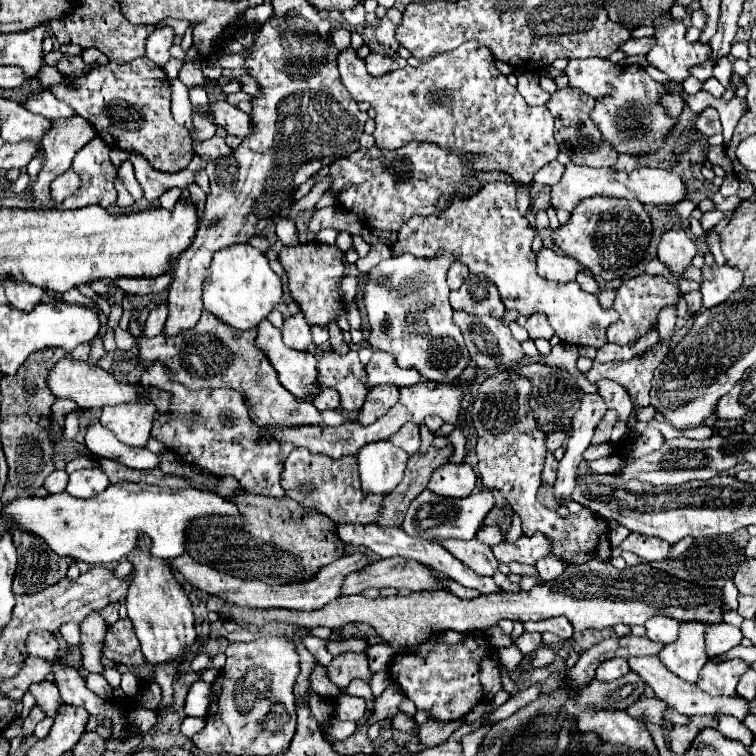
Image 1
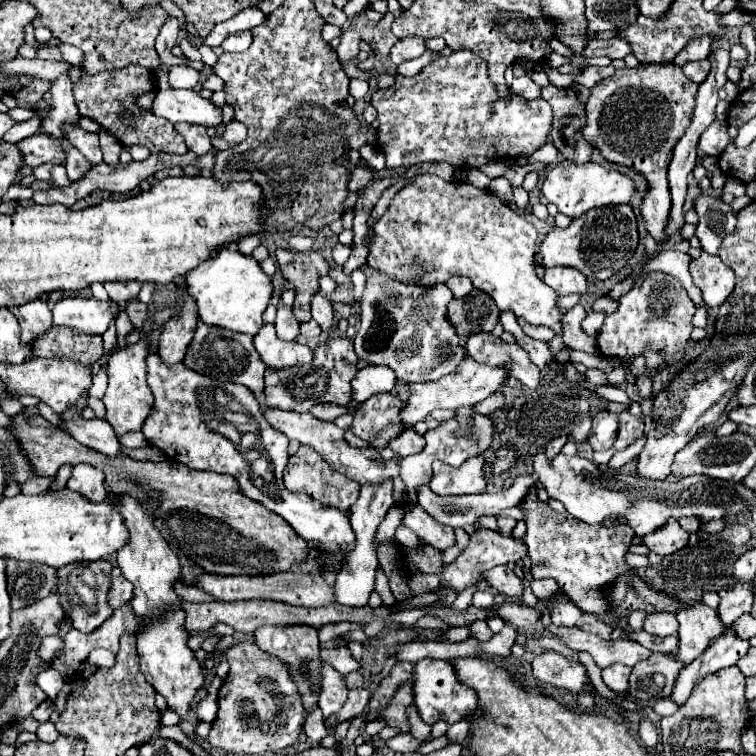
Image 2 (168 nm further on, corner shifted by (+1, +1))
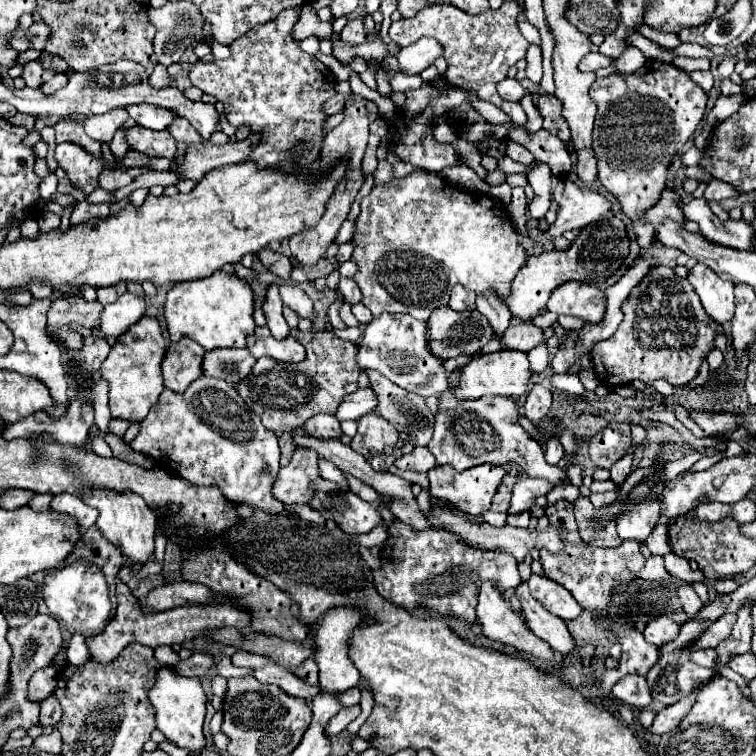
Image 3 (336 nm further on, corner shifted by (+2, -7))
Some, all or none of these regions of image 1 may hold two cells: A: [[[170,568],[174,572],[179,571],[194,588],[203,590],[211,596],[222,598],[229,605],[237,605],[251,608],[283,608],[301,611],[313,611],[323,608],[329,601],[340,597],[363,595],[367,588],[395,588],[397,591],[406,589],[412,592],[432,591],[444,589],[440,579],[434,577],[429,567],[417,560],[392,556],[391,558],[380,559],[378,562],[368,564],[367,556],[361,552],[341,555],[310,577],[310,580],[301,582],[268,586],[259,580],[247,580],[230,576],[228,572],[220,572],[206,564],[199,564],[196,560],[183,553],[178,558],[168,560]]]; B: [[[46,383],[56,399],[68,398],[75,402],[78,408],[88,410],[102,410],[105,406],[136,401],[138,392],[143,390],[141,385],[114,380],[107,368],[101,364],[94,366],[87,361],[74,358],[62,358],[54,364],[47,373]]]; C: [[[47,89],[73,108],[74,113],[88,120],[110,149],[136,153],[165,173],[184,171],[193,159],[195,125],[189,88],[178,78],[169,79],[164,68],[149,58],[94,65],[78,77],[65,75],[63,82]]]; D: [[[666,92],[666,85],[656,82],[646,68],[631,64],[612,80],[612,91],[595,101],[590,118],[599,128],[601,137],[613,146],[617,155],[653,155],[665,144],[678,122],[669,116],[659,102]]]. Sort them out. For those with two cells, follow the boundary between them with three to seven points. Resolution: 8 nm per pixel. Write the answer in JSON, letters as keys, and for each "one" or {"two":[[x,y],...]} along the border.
{"A":{"two":[[368,566],[358,571],[353,571],[344,578],[340,585],[340,596]]},"B":"one","C":{"two":[[170,79],[170,112],[172,117],[191,137]]},"D":"one"}

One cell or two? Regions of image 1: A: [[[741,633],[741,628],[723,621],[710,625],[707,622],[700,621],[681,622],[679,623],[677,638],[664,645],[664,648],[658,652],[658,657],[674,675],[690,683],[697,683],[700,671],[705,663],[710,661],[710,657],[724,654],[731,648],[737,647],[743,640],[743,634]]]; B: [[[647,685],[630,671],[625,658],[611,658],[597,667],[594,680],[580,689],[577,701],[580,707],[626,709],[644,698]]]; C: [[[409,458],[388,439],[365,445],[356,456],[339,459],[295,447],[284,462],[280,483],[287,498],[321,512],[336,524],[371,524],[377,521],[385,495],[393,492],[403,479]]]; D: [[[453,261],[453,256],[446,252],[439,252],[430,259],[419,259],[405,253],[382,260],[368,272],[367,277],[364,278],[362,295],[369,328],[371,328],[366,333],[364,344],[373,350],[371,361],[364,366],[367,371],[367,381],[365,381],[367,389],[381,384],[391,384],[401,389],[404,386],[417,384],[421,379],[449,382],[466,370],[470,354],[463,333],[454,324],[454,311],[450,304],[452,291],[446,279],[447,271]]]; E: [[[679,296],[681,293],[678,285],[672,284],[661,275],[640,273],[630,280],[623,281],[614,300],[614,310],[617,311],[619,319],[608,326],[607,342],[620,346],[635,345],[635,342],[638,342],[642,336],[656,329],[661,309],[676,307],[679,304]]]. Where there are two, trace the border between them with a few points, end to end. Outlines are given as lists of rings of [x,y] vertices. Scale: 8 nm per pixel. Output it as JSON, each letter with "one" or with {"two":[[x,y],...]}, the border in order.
{"A":{"two":[[710,625],[704,633],[705,653],[709,657]]},"B":{"two":[[630,671],[610,681],[594,679]]},"C":{"two":[[356,456],[360,488],[363,494],[365,496],[369,494],[384,495]]},"D":{"two":[[373,351],[376,349],[386,351],[399,366],[413,369],[421,378]]},"E":"one"}

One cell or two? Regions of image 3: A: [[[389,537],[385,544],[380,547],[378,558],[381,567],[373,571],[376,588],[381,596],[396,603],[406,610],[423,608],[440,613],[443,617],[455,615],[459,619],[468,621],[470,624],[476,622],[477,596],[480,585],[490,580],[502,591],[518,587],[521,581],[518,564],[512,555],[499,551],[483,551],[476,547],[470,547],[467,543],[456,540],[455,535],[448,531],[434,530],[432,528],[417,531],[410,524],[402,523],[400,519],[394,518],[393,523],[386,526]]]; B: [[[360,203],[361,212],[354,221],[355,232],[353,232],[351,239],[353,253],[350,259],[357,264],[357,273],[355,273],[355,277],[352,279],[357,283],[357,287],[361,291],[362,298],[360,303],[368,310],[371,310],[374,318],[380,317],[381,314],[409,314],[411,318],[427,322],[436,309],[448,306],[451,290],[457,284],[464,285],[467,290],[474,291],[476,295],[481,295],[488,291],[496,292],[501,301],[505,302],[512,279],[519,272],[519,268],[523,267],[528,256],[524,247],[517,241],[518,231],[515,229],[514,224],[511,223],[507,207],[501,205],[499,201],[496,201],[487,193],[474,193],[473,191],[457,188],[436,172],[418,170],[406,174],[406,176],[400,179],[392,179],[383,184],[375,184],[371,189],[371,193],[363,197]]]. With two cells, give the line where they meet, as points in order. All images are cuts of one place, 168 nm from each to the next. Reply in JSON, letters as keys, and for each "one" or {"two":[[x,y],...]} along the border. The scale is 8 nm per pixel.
{"A":"one","B":"one"}

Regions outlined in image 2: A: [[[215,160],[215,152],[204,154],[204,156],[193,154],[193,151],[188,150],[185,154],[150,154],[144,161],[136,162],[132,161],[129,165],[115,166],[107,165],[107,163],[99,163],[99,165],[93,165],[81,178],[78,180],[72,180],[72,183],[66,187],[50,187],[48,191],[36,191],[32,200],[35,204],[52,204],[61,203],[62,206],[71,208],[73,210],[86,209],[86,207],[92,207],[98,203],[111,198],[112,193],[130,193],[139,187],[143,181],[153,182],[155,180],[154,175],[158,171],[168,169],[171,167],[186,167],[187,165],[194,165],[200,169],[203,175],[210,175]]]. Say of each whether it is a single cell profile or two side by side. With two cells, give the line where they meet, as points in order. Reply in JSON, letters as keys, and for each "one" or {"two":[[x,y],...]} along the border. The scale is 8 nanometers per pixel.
{"A":{"two":[[111,193],[106,189],[93,190],[80,198],[71,208]]}}

